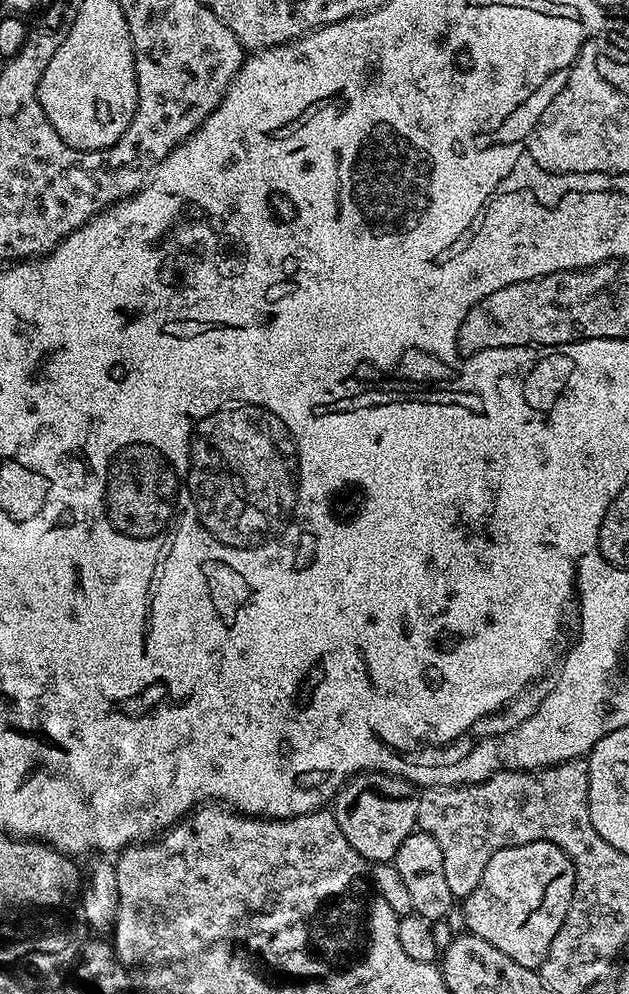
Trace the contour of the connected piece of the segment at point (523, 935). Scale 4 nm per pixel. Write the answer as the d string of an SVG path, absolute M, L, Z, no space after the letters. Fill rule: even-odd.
M539 840L498 850L486 862L474 894L463 897L465 929L502 950L506 958L514 958L518 966L539 969L546 954L550 954L554 934L566 922L575 881L572 859L554 842Z

